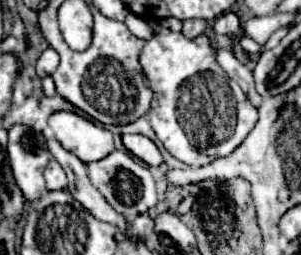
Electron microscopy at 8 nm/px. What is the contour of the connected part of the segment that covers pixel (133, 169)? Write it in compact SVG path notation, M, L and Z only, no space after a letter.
M114 150L112 154L108 154L108 158L102 158L100 162L86 164L86 170L88 170L92 184L104 194L104 198L114 206L114 210L124 214L124 216L138 216L138 214L150 210L150 208L154 208L156 202L158 202L156 182L152 178L150 170L140 166L126 152Z

